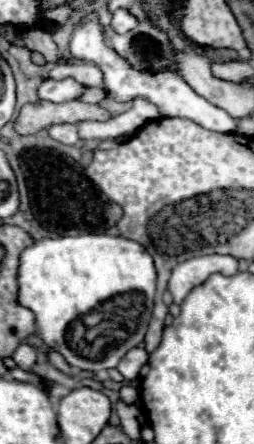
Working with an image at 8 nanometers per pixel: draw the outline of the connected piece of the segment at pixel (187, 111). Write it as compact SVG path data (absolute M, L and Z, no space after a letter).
M89 21L89 23L81 25L75 31L75 35L71 37L69 49L71 49L73 57L93 61L103 71L103 79L105 79L105 85L107 85L107 95L111 99L131 101L137 95L141 95L141 97L145 97L145 99L149 99L157 105L161 117L185 117L185 119L197 121L205 129L213 129L213 131L219 131L219 133L233 133L235 127L237 127L237 121L227 111L211 105L207 99L193 93L193 89L189 89L189 85L185 85L185 81L181 81L179 73L173 73L173 71L169 71L169 73L143 71L141 73L141 71L131 69L131 65L125 59L121 59L113 49L109 49L105 45L101 23Z

